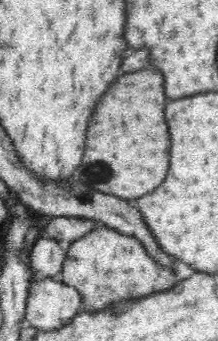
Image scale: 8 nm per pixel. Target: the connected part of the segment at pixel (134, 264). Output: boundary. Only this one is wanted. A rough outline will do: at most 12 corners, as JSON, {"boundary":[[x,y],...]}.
{"boundary":[[54,217],[58,279],[79,313],[166,291],[174,271],[141,241],[96,221]]}

